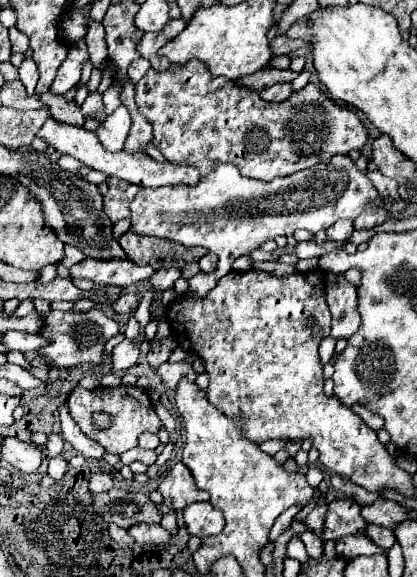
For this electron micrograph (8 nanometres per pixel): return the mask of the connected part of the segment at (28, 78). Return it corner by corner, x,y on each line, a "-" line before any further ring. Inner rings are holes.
26,57
18,69
19,79
24,84
26,92
33,95
39,79
37,66
32,57

